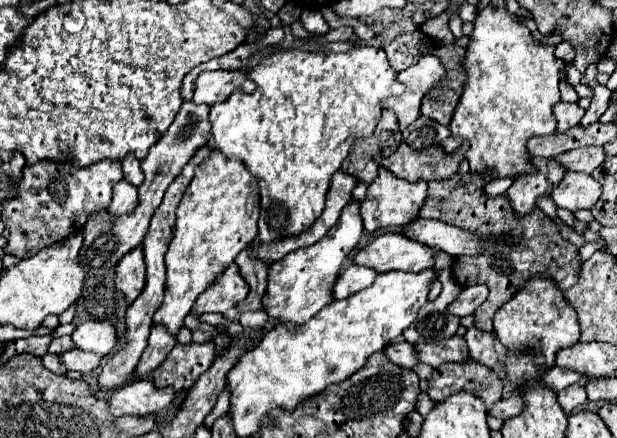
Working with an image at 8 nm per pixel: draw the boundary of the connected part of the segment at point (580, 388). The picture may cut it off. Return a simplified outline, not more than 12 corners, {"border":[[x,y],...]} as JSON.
{"border":[[571,384],[557,394],[569,414],[587,402],[585,384]]}

